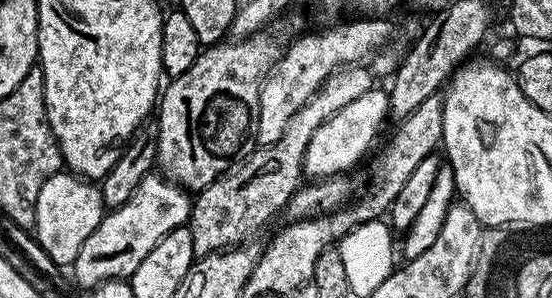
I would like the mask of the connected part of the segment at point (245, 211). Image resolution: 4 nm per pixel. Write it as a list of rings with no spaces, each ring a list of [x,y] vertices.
[[[361,63],[335,70],[322,83],[320,90],[312,96],[309,102],[301,107],[296,114],[292,114],[291,121],[284,126],[284,134],[276,143],[253,149],[238,165],[235,165],[216,182],[210,183],[195,195],[191,203],[190,219],[186,226],[189,233],[192,234],[192,248],[195,259],[221,253],[227,248],[247,243],[255,237],[253,235],[258,233],[276,212],[282,212],[287,207],[289,199],[299,188],[303,179],[305,151],[314,132],[320,128],[324,121],[332,118],[332,114],[336,114],[336,110],[344,110],[344,106],[348,106],[348,102],[356,102],[356,98],[360,98],[360,94],[368,94],[368,90],[375,87],[374,72],[366,67],[365,63]]]

